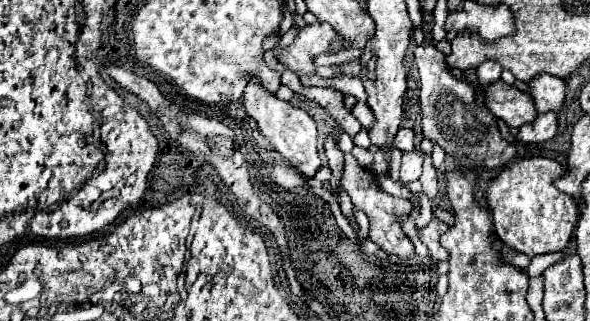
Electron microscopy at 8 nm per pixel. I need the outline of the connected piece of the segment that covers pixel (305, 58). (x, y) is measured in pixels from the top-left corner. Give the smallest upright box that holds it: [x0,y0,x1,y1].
[277,24,345,76]

